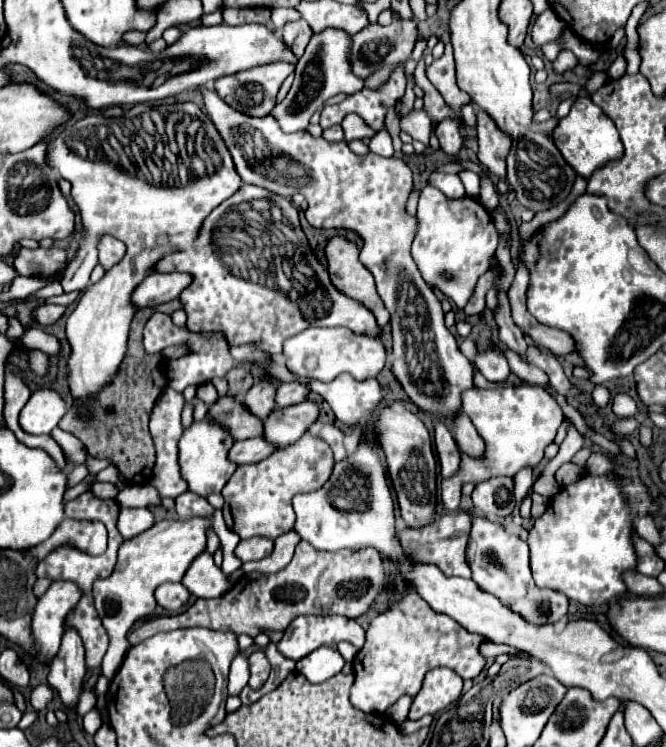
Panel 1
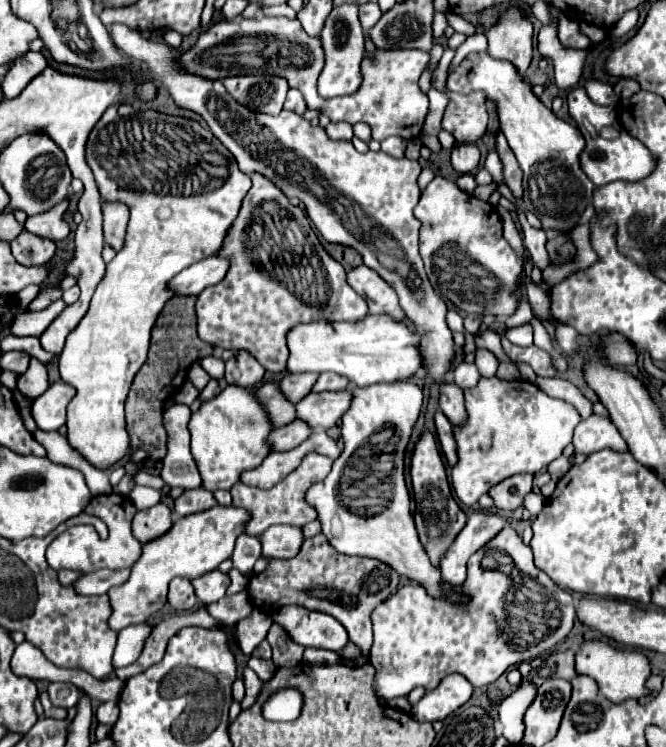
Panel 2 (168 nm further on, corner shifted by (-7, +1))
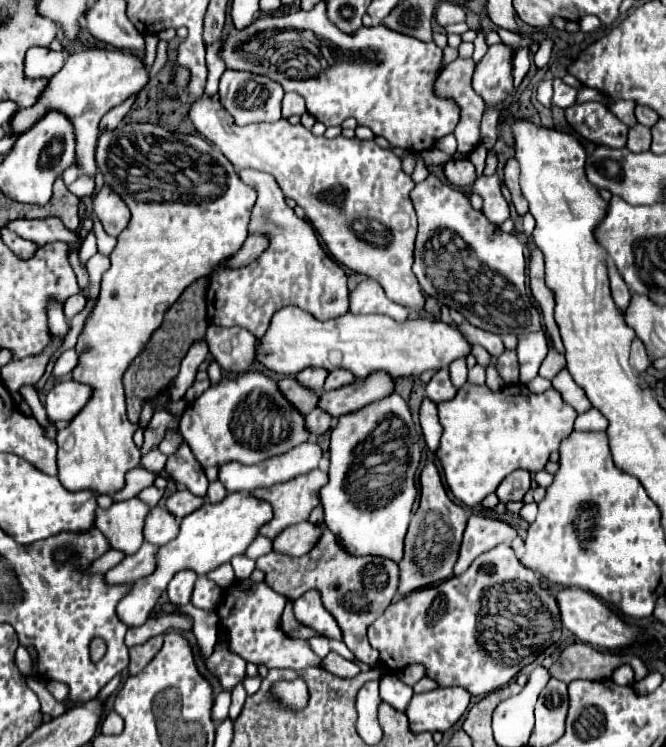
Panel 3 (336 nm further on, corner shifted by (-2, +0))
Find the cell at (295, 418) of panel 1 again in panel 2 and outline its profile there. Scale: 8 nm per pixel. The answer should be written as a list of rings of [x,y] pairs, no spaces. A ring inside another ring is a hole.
[[[311,392],[297,402],[299,418],[311,422],[315,430],[327,430],[349,410],[353,396],[349,392]]]

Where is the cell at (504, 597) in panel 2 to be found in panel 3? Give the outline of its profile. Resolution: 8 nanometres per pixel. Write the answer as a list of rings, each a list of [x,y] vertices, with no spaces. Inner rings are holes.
[[[500,543],[498,547],[482,553],[478,559],[474,559],[466,573],[450,577],[432,587],[412,591],[390,603],[384,615],[368,627],[370,645],[380,653],[378,665],[388,673],[396,673],[418,663],[424,665],[426,677],[434,679],[438,687],[458,685],[470,695],[486,695],[506,685],[522,667],[532,663],[546,647],[556,643],[560,633],[560,611],[548,581],[524,567],[508,543]]]

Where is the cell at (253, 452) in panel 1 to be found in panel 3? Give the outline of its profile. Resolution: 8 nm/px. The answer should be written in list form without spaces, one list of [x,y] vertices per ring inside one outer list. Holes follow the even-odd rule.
[[[314,409],[310,411],[310,415],[306,415],[306,429],[310,429],[310,433],[316,437],[316,435],[322,435],[324,431],[328,431],[332,427],[332,417],[320,409]]]

